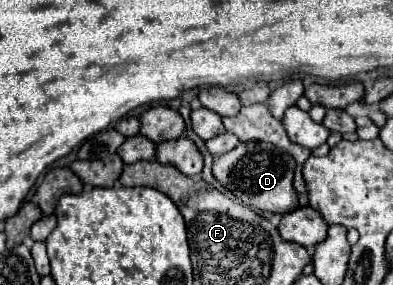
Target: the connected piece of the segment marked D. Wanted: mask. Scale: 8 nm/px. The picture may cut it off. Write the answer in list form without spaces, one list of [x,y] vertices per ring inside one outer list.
[[[240,143],[230,153],[224,153],[214,161],[214,177],[224,189],[234,193],[244,205],[270,211],[270,213],[290,213],[300,207],[298,193],[292,185],[294,181],[294,161],[290,155],[270,143]]]

